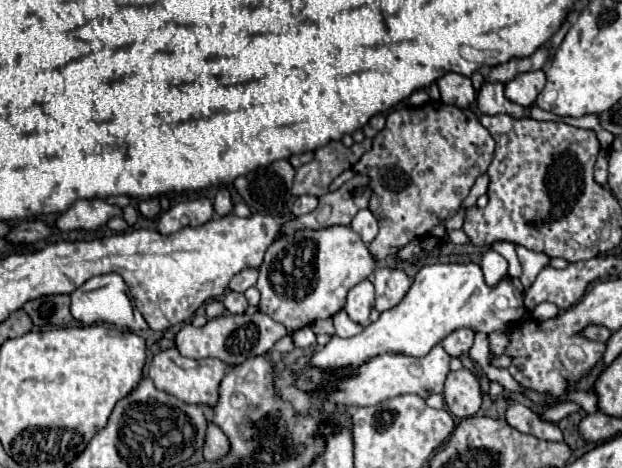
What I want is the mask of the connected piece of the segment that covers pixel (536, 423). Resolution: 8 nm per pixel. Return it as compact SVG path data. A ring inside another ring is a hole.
M508 400L508 408L506 408L506 422L520 430L522 434L532 434L540 440L548 440L548 442L562 442L562 432L556 424L548 424L542 422L528 406L516 402L516 400Z

